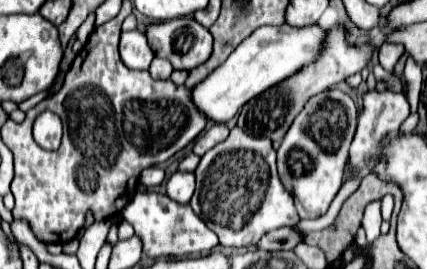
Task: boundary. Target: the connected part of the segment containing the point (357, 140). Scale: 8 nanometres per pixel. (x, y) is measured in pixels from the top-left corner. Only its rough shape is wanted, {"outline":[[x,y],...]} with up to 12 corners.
{"outline":[[368,90],[350,146],[350,170],[410,114],[404,94]]}

